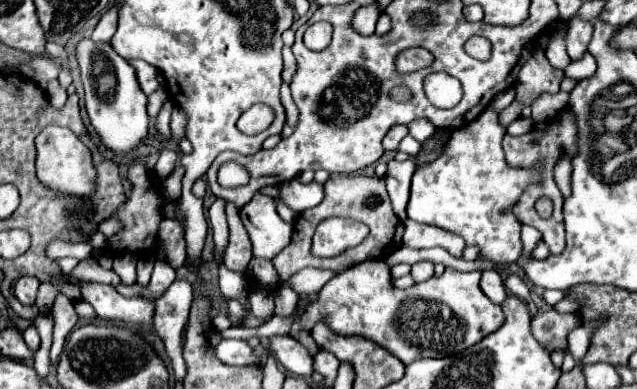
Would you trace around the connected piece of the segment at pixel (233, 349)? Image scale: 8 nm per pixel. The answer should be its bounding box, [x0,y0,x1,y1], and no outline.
[216,340,260,366]

